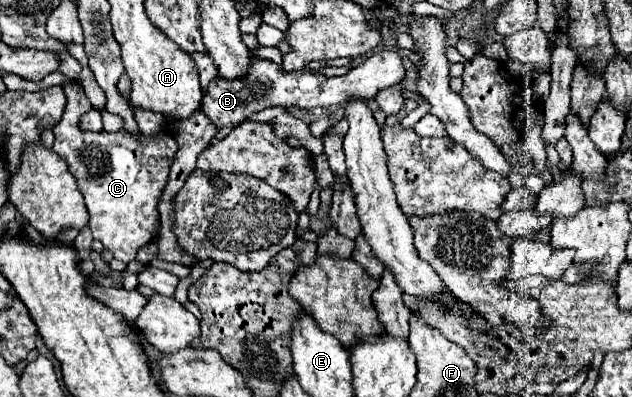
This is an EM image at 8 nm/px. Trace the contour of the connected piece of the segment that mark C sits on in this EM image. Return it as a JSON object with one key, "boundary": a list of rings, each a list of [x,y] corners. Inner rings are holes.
{"boundary":[[[78,83],[64,85],[66,107],[58,125],[54,125],[54,151],[66,159],[70,173],[76,177],[80,193],[84,195],[90,213],[90,229],[94,239],[102,241],[104,249],[112,251],[116,259],[130,263],[138,249],[156,237],[160,227],[158,201],[166,187],[170,163],[178,143],[170,131],[160,131],[156,139],[134,139],[128,131],[118,133],[88,133],[78,127],[80,117],[92,109],[84,89]]]}

